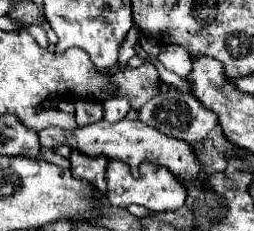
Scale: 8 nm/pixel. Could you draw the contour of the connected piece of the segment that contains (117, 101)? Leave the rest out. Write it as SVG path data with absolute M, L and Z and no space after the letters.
M114 96L104 102L104 120L108 122L118 122L126 118L128 112L130 112L130 102L124 96Z

